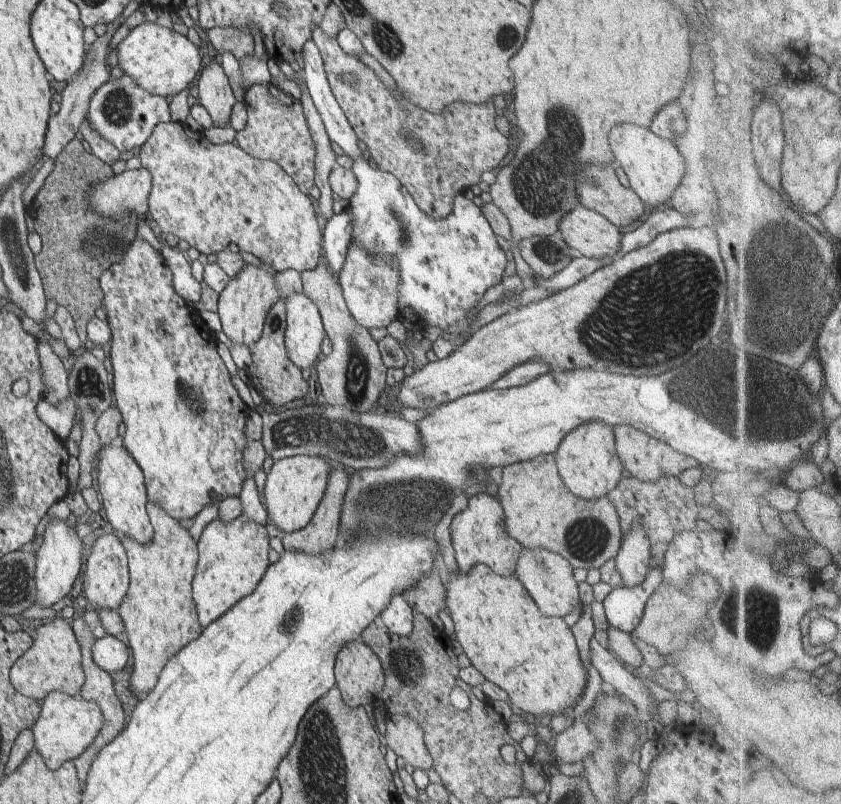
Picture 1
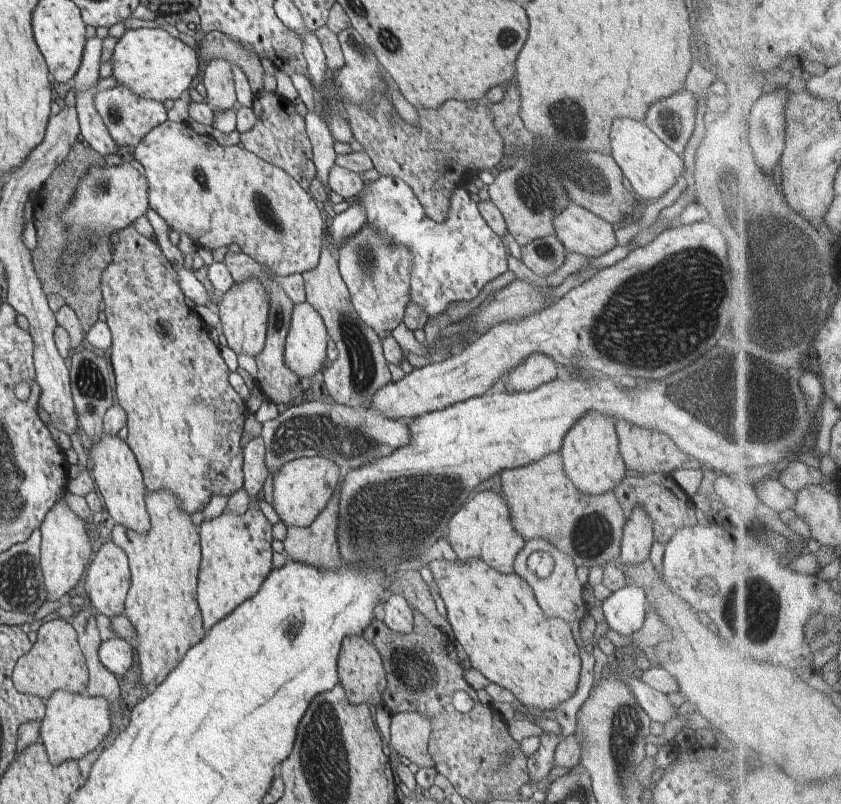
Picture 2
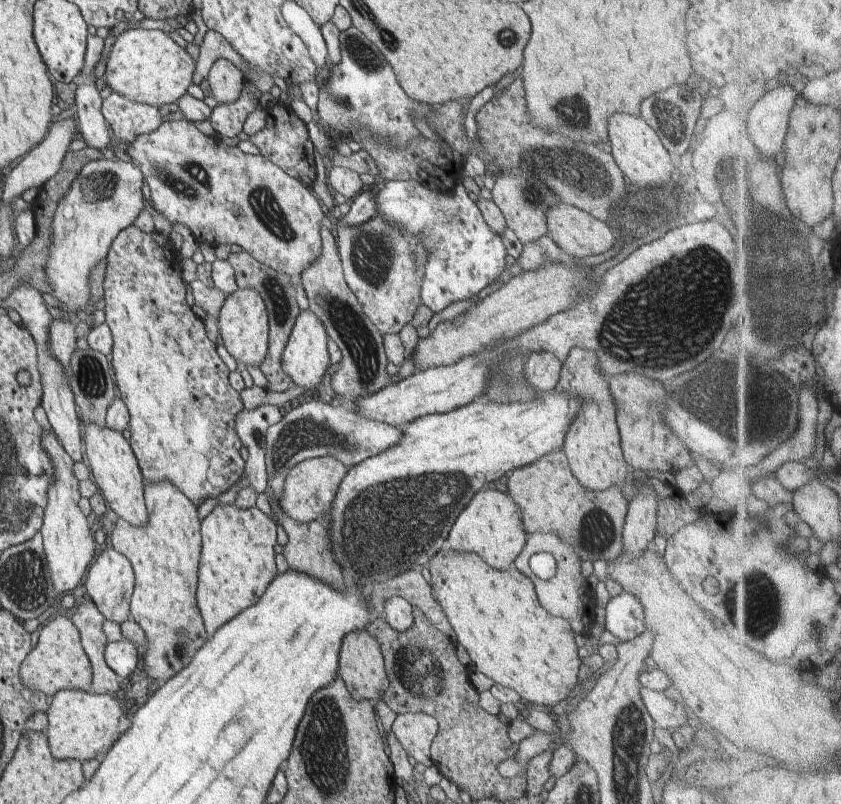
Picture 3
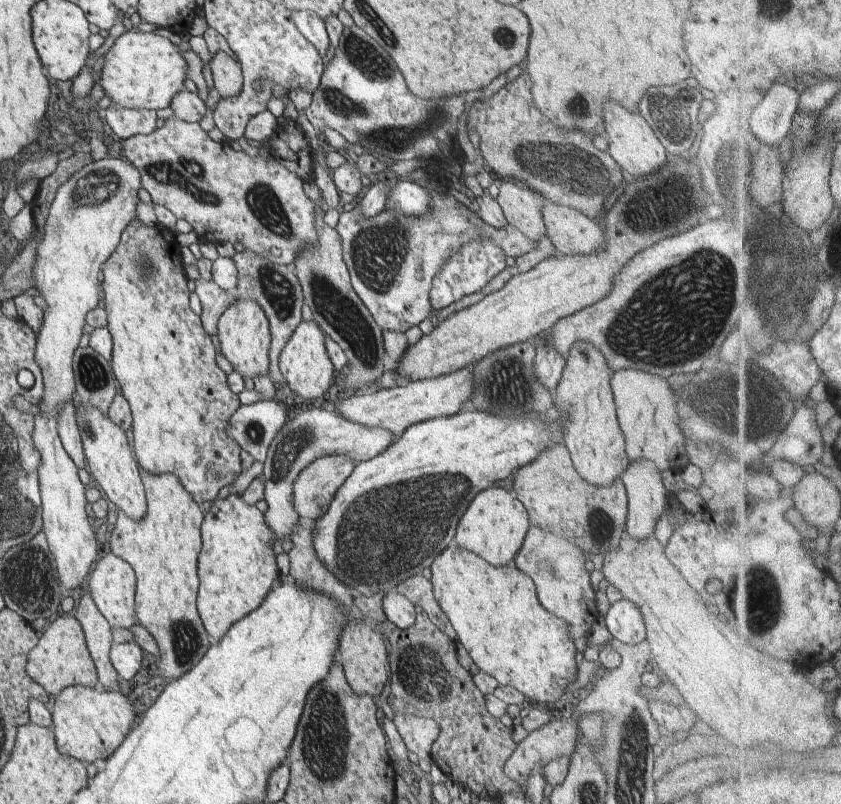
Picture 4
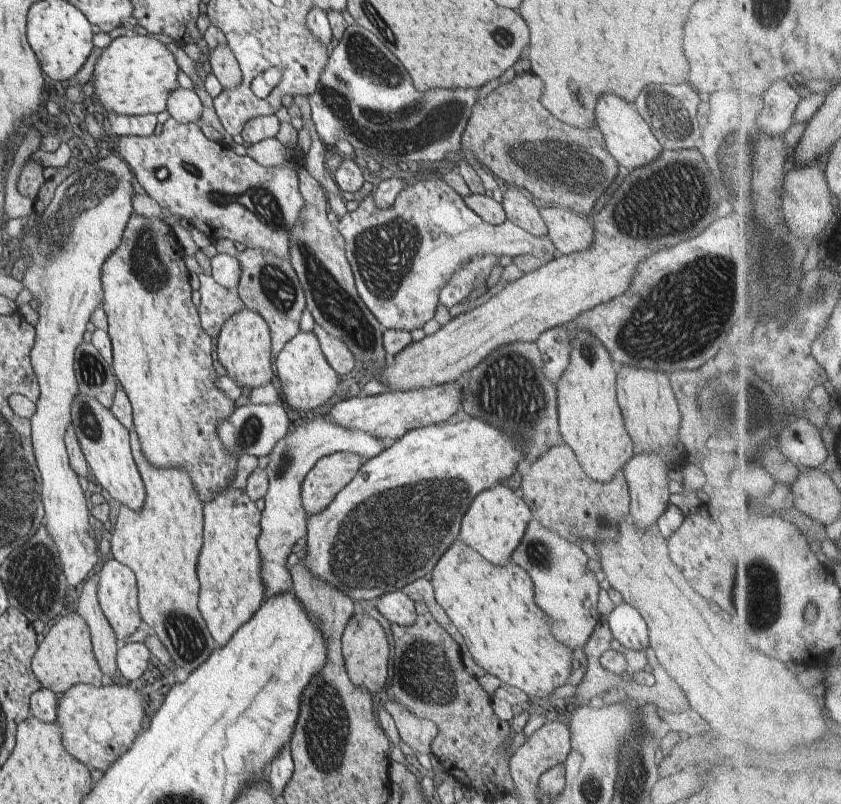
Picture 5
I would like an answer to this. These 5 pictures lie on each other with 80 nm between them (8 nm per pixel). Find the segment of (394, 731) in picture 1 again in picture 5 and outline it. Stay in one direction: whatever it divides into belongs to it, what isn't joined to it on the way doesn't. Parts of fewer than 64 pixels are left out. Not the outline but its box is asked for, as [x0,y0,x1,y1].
[384,700,440,754]

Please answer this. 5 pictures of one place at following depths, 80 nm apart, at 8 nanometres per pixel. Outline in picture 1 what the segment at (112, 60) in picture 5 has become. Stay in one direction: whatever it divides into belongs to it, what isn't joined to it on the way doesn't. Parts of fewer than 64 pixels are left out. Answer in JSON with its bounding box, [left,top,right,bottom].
[116,21,202,97]

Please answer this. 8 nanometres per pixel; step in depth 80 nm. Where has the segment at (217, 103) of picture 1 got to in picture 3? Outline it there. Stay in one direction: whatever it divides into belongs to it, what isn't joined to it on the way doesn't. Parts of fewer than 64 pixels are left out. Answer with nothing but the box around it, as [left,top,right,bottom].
[208,57,244,105]

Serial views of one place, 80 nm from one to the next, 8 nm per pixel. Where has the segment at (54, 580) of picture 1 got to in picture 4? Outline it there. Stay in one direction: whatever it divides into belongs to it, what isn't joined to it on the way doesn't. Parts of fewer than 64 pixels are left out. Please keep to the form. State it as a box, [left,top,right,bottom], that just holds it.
[30,157,141,590]

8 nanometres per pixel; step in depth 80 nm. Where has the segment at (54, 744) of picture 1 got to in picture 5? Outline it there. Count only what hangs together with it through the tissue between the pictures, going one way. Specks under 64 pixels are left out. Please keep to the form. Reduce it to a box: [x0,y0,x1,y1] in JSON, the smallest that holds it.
[57,683,148,773]

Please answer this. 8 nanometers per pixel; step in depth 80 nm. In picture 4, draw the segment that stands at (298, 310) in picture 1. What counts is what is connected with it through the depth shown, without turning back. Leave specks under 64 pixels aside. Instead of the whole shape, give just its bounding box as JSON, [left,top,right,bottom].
[279,320,335,406]

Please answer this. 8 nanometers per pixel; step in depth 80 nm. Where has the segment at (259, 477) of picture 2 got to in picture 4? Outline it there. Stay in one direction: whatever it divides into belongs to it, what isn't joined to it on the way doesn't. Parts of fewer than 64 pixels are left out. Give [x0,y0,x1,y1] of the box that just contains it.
[226,400,288,462]

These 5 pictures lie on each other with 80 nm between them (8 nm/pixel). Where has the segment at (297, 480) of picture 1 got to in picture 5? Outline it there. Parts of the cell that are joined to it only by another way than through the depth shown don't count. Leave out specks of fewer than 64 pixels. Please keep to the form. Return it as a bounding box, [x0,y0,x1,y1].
[301,451,366,518]

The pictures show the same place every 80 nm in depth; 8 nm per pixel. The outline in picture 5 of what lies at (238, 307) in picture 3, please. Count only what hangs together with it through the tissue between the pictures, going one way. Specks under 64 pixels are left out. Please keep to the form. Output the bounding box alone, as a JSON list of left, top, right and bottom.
[216,307,275,388]

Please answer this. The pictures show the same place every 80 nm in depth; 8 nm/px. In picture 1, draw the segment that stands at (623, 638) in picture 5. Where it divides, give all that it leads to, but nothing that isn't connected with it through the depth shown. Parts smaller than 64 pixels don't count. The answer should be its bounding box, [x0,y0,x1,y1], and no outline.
[603,556,663,635]

